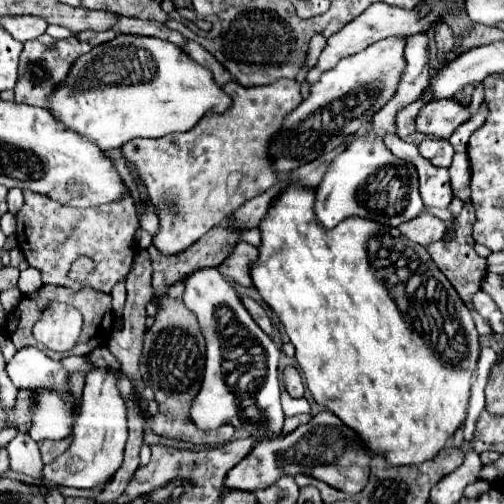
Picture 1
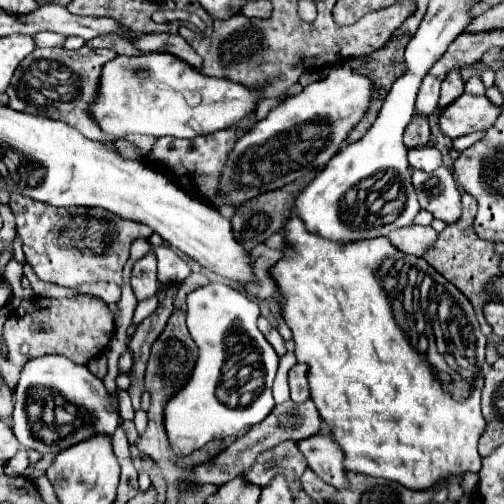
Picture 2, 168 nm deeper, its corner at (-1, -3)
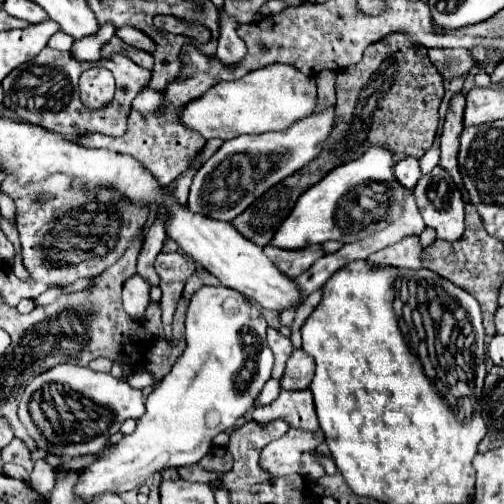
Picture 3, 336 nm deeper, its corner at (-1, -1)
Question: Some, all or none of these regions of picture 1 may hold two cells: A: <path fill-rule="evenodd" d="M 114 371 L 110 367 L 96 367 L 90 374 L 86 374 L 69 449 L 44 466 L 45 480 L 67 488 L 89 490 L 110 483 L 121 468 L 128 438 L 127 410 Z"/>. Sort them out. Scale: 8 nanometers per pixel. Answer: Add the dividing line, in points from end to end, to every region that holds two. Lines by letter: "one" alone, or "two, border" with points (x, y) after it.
A: one

